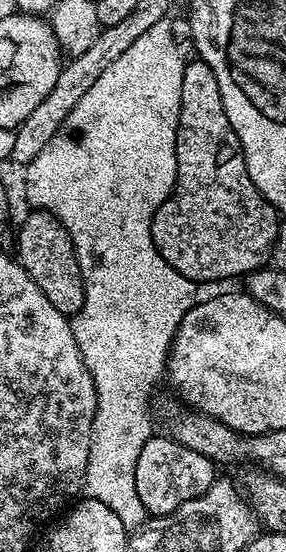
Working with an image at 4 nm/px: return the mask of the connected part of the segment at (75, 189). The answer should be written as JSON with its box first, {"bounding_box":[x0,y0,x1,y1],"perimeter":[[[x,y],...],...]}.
{"bounding_box":[24,19,195,531],"perimeter":[[[162,19],[155,23],[155,27],[147,27],[147,31],[143,31],[143,35],[139,35],[139,39],[135,39],[135,43],[131,43],[131,47],[127,47],[127,51],[123,51],[123,55],[119,55],[119,59],[115,59],[115,63],[111,63],[111,67],[107,67],[107,71],[103,71],[99,75],[99,79],[95,79],[95,87],[91,87],[91,91],[87,91],[87,95],[83,95],[83,99],[79,99],[79,103],[71,111],[71,115],[67,115],[63,127],[59,127],[59,131],[51,139],[51,143],[47,143],[47,147],[43,147],[41,154],[24,170],[26,199],[33,204],[30,206],[34,210],[53,214],[59,219],[59,223],[63,223],[63,227],[67,227],[77,252],[85,284],[83,307],[71,321],[75,343],[79,347],[79,355],[95,383],[97,392],[97,410],[91,431],[89,462],[85,472],[83,493],[86,498],[111,507],[111,511],[115,511],[115,515],[119,515],[119,523],[123,523],[126,531],[136,531],[142,528],[147,521],[143,499],[139,499],[139,491],[135,491],[135,463],[139,463],[139,451],[143,451],[143,447],[155,433],[153,421],[149,418],[149,392],[152,391],[153,384],[160,375],[162,378],[166,372],[173,336],[177,333],[183,315],[187,315],[187,311],[195,304],[194,281],[179,275],[179,271],[175,271],[175,267],[171,267],[165,262],[163,255],[159,255],[151,235],[151,223],[155,211],[159,211],[161,204],[173,194],[173,184],[177,181],[177,124],[181,110],[183,71],[186,64],[186,58],[181,57],[179,51],[175,51],[175,39],[171,39],[171,27],[168,20]]]}

